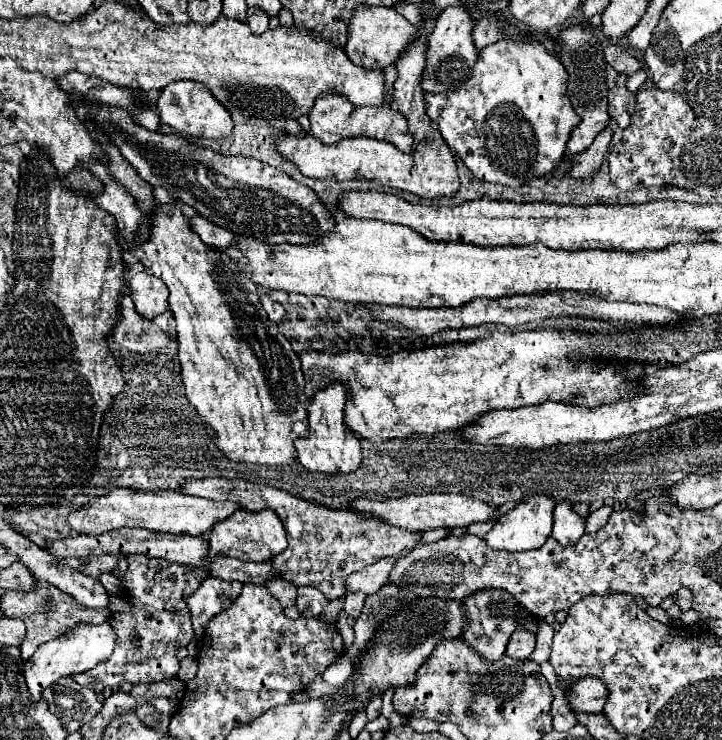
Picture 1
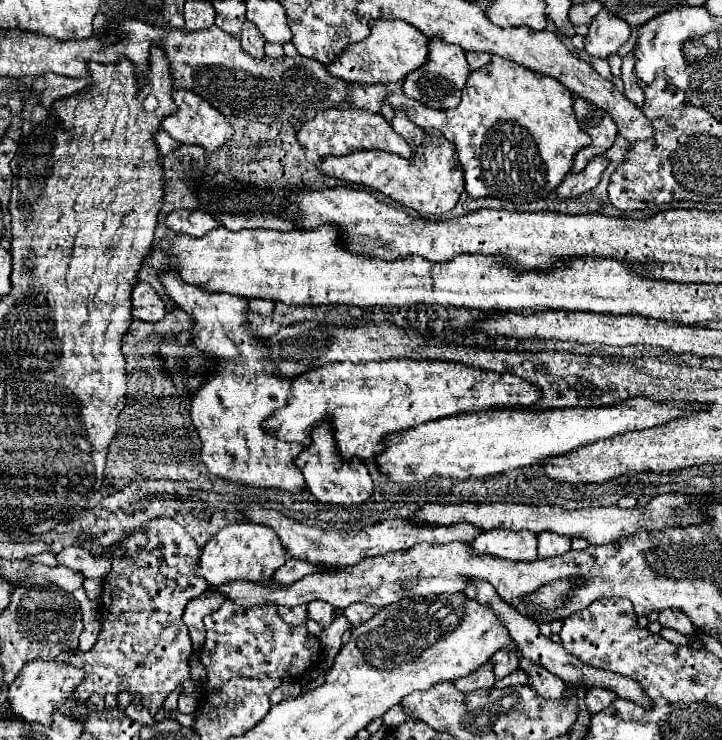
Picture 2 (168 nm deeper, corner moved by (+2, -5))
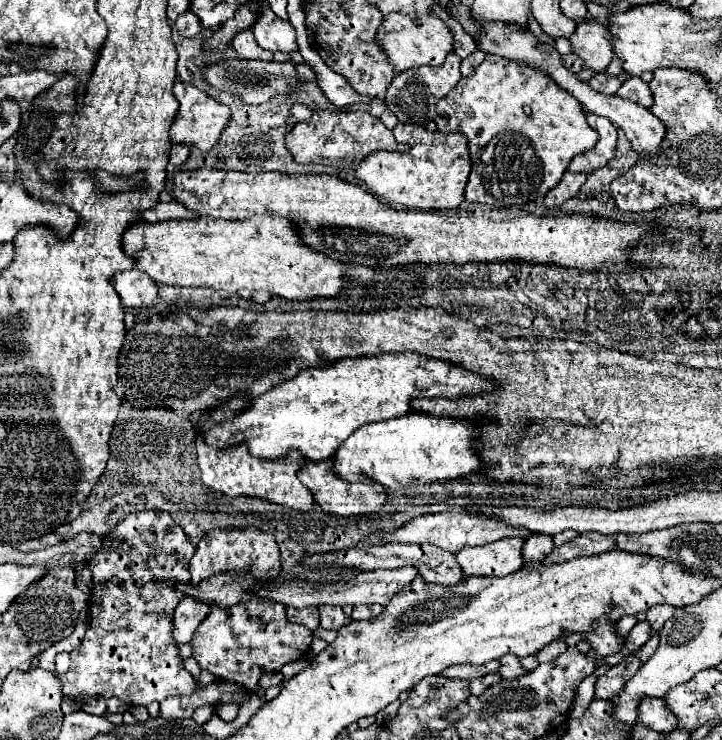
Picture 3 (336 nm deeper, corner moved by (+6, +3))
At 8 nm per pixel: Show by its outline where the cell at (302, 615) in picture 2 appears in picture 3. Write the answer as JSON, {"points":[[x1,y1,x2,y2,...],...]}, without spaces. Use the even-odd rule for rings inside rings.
{"points":[[307,606,303,610,299,608,287,608,287,616,289,620,297,622,297,624,303,624,305,628,309,630,315,630,319,626,319,612,317,612,317,606]]}

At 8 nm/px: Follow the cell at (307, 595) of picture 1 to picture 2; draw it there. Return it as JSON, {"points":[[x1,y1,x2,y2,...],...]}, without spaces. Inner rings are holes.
{"points":[[309,602,307,604,307,612,309,612,309,618,319,622,323,628,329,628,329,624,335,620,335,608,331,604,325,604,325,602]]}

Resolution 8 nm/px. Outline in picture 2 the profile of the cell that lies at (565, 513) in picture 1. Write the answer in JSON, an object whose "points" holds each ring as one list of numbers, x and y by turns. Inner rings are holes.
{"points":[[541,532,537,540,539,540,539,546,537,546,539,558,553,558,553,556,559,556,571,550,571,538,567,536,557,536,553,532]]}

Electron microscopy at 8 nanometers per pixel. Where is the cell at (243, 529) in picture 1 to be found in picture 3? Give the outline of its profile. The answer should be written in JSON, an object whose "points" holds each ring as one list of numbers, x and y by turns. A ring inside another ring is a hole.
{"points":[[255,526,245,528,217,528,207,532,197,544,197,550,189,562,191,582,197,584,213,574,237,570,237,572,253,572,253,576,277,576,281,572,281,560,279,560,279,548,273,538,273,534,263,532]]}

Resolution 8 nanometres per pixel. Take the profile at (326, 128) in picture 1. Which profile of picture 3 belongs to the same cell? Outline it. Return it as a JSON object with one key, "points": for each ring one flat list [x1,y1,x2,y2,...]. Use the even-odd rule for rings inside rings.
{"points":[[315,110,309,122,297,122,287,134,287,148,293,154,295,162,301,164,325,164,335,168,353,168,359,160,369,156,375,150,393,150,407,152,409,144,399,144,391,130,385,124,371,116,369,112,333,112,333,110]]}

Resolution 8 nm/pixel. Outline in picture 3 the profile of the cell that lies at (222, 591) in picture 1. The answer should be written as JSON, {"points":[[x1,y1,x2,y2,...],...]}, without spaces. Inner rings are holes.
{"points":[[183,596,183,600,177,604,173,614,173,628,175,628,175,640,177,644,191,642,197,626,201,620,209,614,209,606,193,596]]}

